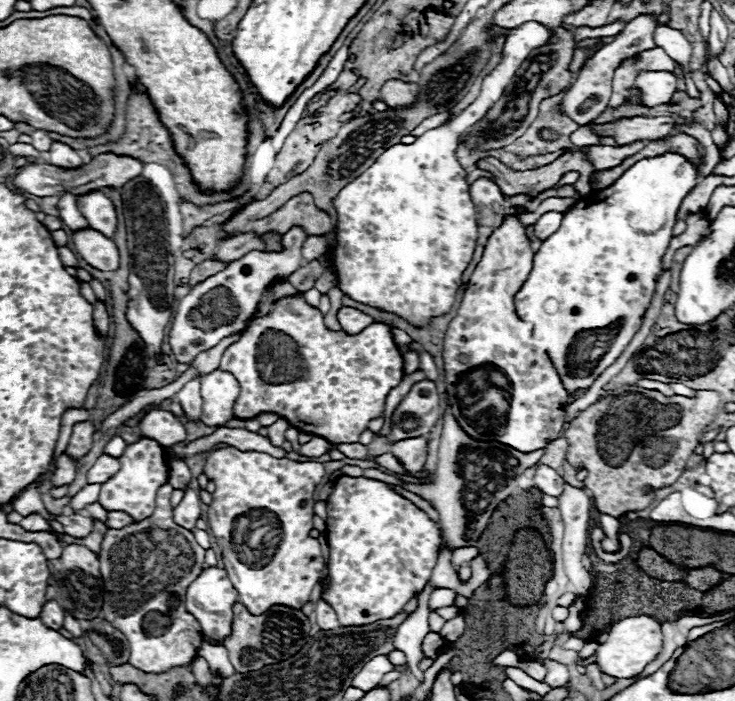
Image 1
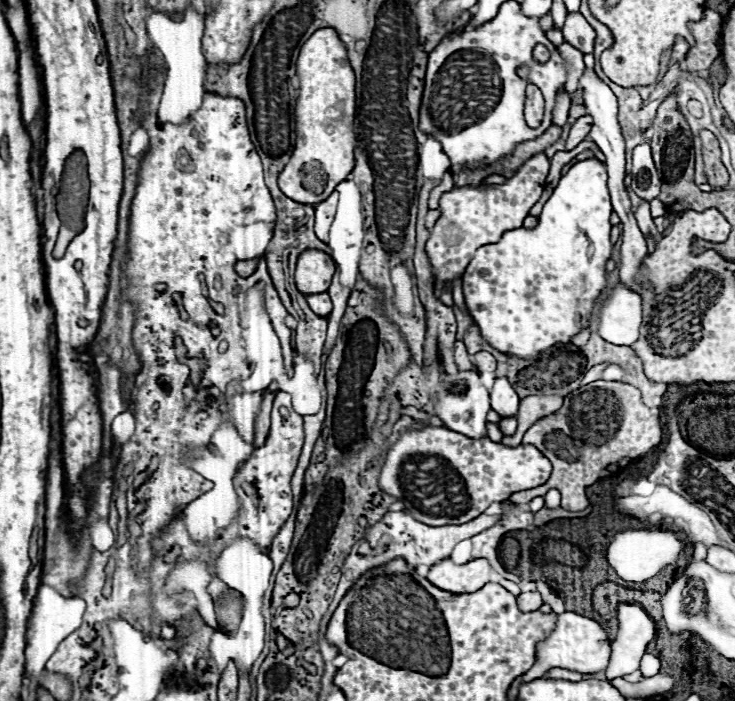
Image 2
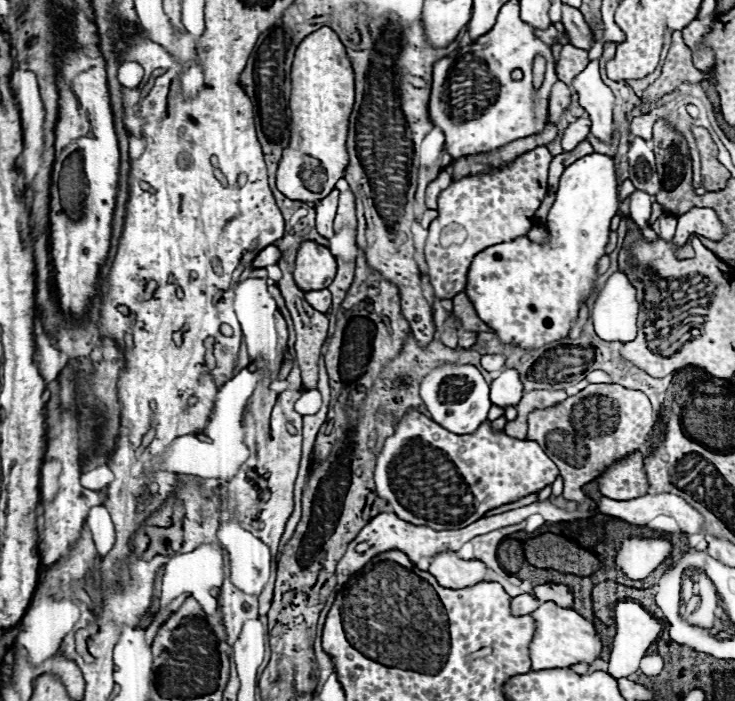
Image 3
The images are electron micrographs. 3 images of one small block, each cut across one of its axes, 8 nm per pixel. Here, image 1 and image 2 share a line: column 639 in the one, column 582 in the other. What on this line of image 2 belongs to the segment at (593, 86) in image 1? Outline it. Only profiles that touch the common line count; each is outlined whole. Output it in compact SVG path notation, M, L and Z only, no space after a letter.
M580 12L576 14L568 14L566 24L562 28L564 40L568 44L572 44L574 48L578 48L584 54L592 54L594 52L594 38L596 32L592 30L592 26L584 20L584 16Z

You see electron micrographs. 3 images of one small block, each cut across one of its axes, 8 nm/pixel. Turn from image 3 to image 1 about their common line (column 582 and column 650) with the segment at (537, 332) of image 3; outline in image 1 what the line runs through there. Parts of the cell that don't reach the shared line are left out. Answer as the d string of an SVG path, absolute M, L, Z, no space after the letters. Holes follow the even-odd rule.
M666 152L660 156L644 158L628 168L612 186L582 196L582 200L566 212L560 228L552 236L548 236L542 242L540 250L534 254L534 268L526 284L514 298L514 304L518 316L534 326L534 338L540 340L540 344L554 360L554 366L558 368L562 384L568 392L590 388L592 382L610 364L616 362L632 336L640 330L644 310L650 306L650 300L656 292L656 280L662 272L662 256L672 240L672 228L678 208L684 196L692 192L696 182L698 166L680 154ZM556 304L570 306L556 312ZM618 304L622 304L622 318ZM592 330L596 330L596 350L580 350L582 356L570 354L574 340L582 332Z

